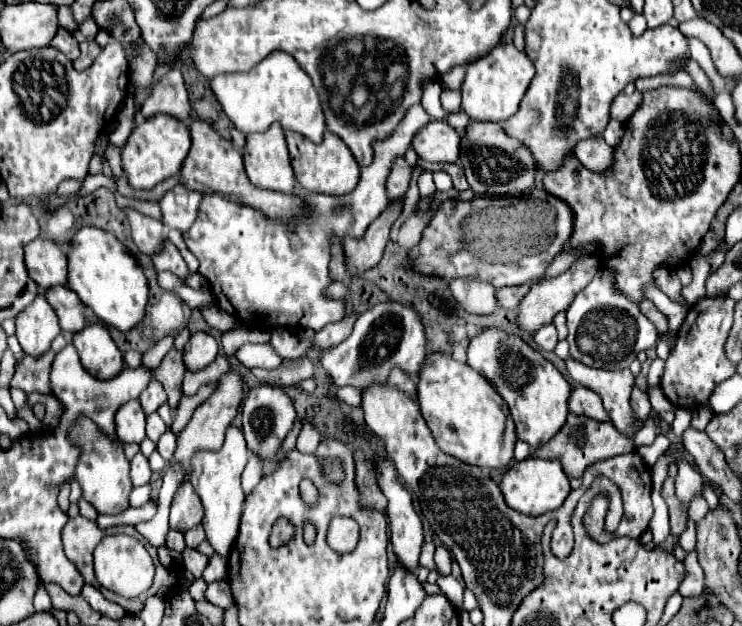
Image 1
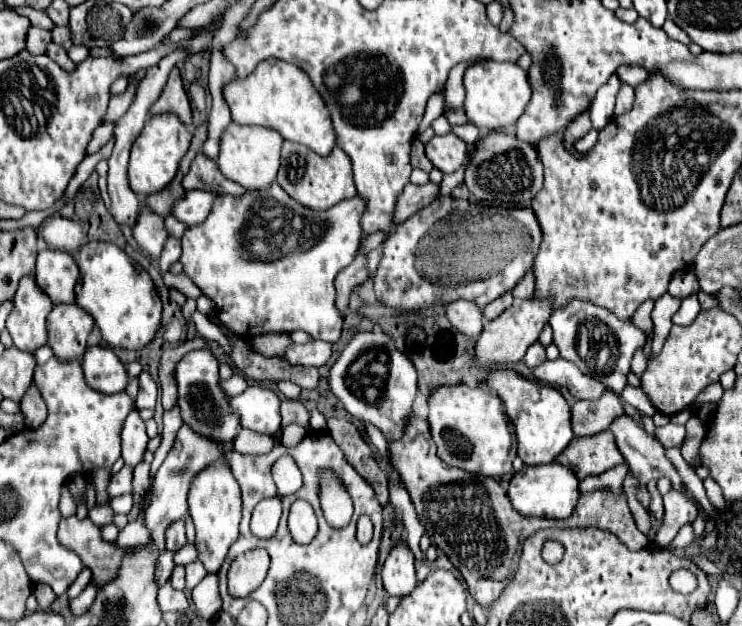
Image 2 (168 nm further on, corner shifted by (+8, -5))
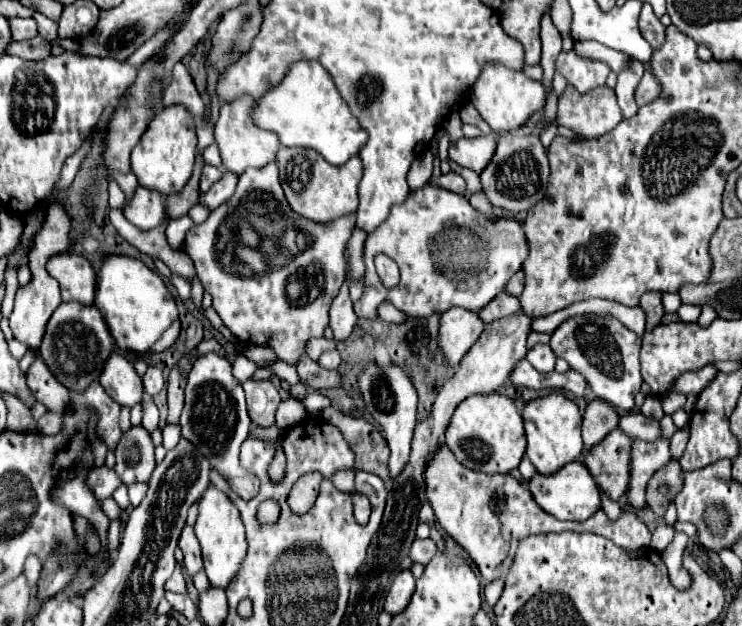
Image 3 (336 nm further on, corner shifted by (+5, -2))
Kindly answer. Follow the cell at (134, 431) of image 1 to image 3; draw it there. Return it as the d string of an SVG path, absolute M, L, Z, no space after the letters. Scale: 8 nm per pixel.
M131 426L131 430L127 430L121 436L115 448L115 456L117 456L115 472L121 476L123 484L145 482L155 470L153 442L143 426Z

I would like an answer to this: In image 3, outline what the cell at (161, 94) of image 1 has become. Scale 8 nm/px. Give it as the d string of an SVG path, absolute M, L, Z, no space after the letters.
M177 64L173 68L173 76L163 90L161 102L163 102L163 106L181 104L191 112L193 118L201 118L205 114L205 102L201 100L197 88L193 84L193 78L189 76L189 72L183 64Z

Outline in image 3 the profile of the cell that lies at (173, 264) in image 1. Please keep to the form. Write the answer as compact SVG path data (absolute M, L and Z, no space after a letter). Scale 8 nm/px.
M141 186L135 190L133 200L123 208L123 212L125 218L141 230L151 230L165 222L165 208L161 194L157 190L147 190Z

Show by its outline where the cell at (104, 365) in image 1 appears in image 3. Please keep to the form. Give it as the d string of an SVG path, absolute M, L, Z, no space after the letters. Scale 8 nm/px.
M117 352L109 354L109 362L105 362L105 370L101 372L99 382L105 392L121 406L135 406L137 402L141 402L141 378L137 376L133 364Z

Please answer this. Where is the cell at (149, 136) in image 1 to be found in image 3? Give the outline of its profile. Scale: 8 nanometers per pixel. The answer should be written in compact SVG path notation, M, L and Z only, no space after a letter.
M167 106L155 114L149 122L145 134L141 136L139 144L131 152L131 170L137 176L139 184L157 190L161 194L175 194L185 186L191 176L193 162L195 162L195 148L197 148L197 134L193 116L185 110L185 106Z

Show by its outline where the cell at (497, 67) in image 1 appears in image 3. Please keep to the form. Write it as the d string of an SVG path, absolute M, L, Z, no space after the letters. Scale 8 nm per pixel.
M489 62L489 66L485 66L481 76L473 84L469 100L473 102L473 106L477 108L481 118L491 126L491 130L495 134L505 134L505 132L513 132L513 130L521 128L523 122L535 110L543 108L545 90L543 90L541 82L527 78L523 72L509 70L507 66L497 66L497 62Z

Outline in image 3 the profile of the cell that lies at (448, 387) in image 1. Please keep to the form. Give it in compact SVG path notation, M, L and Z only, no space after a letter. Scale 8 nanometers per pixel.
M473 394L463 400L447 430L445 430L445 444L455 454L455 458L467 466L469 470L485 472L485 474L505 474L519 466L525 454L525 430L521 414L515 402L503 394Z

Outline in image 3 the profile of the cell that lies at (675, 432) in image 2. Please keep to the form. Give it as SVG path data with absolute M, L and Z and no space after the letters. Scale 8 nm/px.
M635 412L621 416L619 428L631 438L639 438L639 440L647 440L647 442L663 438L659 420L653 420L653 418L647 418L643 414L635 414Z

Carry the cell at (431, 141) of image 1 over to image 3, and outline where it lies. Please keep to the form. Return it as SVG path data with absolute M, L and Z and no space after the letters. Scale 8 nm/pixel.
M497 134L477 136L477 138L461 138L449 144L449 160L457 162L459 166L471 168L477 174L487 166L495 152Z

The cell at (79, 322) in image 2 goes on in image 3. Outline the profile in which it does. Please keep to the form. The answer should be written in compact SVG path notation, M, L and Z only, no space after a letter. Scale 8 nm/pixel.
M63 302L53 312L39 352L53 372L53 376L71 390L85 390L101 374L107 356L113 350L113 338L101 312L95 306L79 306L77 302Z

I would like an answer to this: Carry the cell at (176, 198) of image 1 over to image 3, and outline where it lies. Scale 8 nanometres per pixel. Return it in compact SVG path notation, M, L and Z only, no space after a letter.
M225 172L219 182L215 182L205 194L201 194L199 204L203 204L209 210L215 210L235 192L235 186L237 186L237 176L231 172Z

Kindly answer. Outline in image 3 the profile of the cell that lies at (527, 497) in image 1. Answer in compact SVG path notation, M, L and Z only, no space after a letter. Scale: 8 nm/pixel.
M569 462L563 468L559 468L555 474L535 474L529 482L529 492L533 500L551 516L557 520L573 520L573 522L583 522L589 516L593 516L601 508L601 498L599 498L599 488L589 474L589 470L579 462Z

